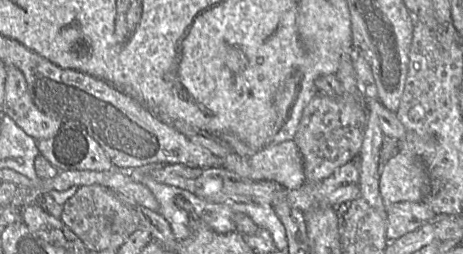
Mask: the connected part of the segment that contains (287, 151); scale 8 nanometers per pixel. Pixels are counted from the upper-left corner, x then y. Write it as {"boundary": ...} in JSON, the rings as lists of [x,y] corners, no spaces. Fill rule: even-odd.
{"boundary":[[[293,140],[266,146],[252,156],[231,152],[221,162],[237,175],[272,181],[287,190],[297,189],[307,182],[304,159]]]}

